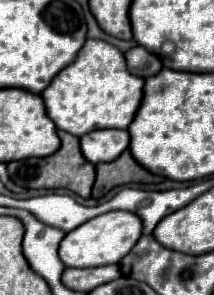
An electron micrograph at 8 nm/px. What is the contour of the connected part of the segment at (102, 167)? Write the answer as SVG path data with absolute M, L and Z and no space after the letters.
M125 150L125 154L121 154L117 160L113 160L111 164L97 164L97 178L95 178L95 186L93 186L93 198L99 198L99 194L107 194L111 188L115 186L123 186L123 184L155 184L161 182L161 176L151 174L149 170L145 170L143 166L139 166L131 152Z

